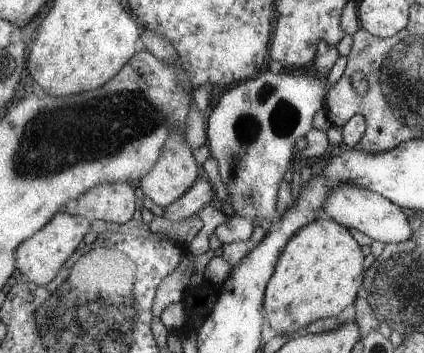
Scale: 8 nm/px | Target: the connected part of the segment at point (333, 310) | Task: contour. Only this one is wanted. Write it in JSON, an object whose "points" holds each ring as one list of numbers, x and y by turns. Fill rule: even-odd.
{"points":[[317,217,314,222,310,222,294,234,291,241,284,246,283,253,276,262,275,273,266,285,264,309,270,326,276,330,276,334,289,337,292,332,306,328,312,322,339,317,346,306,355,304,356,292,362,284,362,272,364,272,364,254,350,234,350,230,337,223,335,219,325,220]]}

